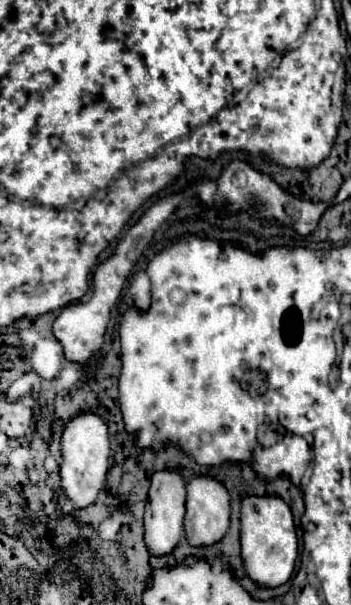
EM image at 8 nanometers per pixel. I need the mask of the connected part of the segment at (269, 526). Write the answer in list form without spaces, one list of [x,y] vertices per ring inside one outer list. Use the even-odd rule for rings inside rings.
[[[245,497],[241,503],[241,559],[251,581],[265,589],[287,583],[295,569],[297,535],[293,515],[281,497]]]

